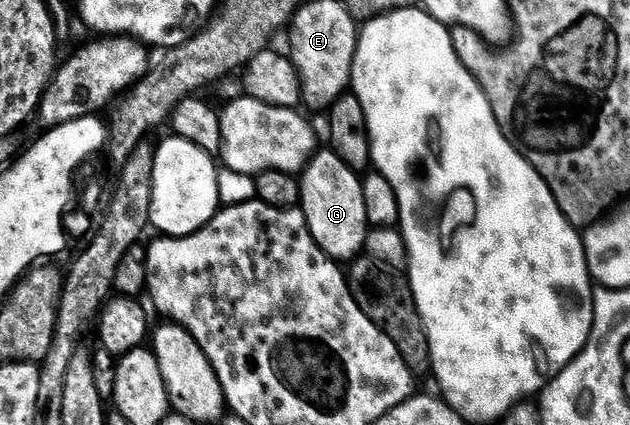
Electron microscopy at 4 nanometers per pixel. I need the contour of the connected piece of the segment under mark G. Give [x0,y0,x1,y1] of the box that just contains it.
[299,148,369,264]

